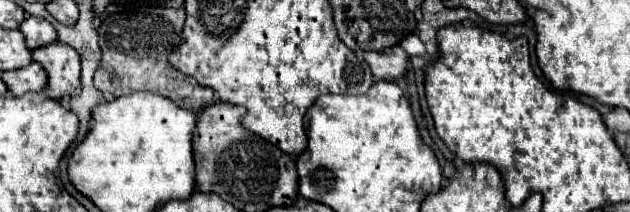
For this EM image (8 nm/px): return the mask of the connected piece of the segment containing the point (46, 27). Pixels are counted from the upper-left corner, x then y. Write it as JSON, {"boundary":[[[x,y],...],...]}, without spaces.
{"boundary":[[[28,17],[20,25],[20,31],[24,33],[24,39],[26,39],[26,45],[30,51],[56,41],[56,29],[46,19]]]}

